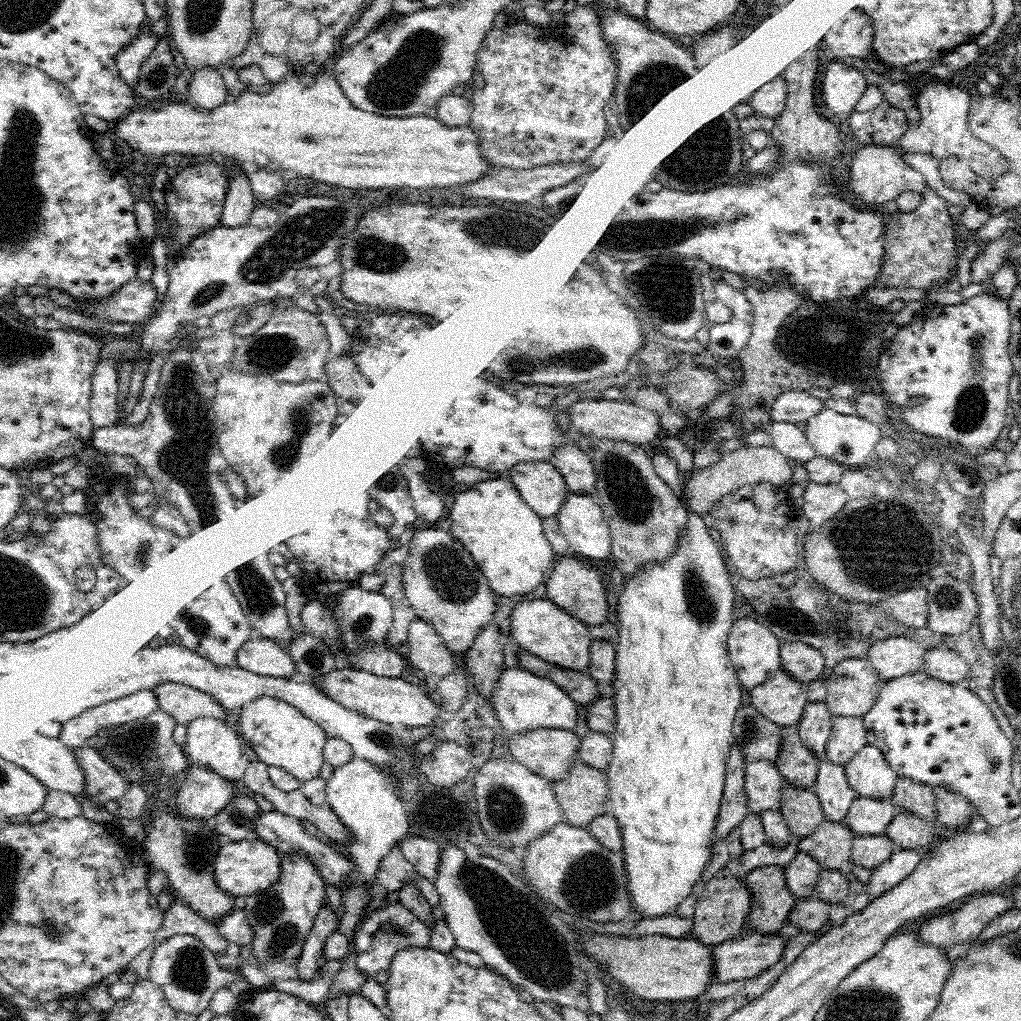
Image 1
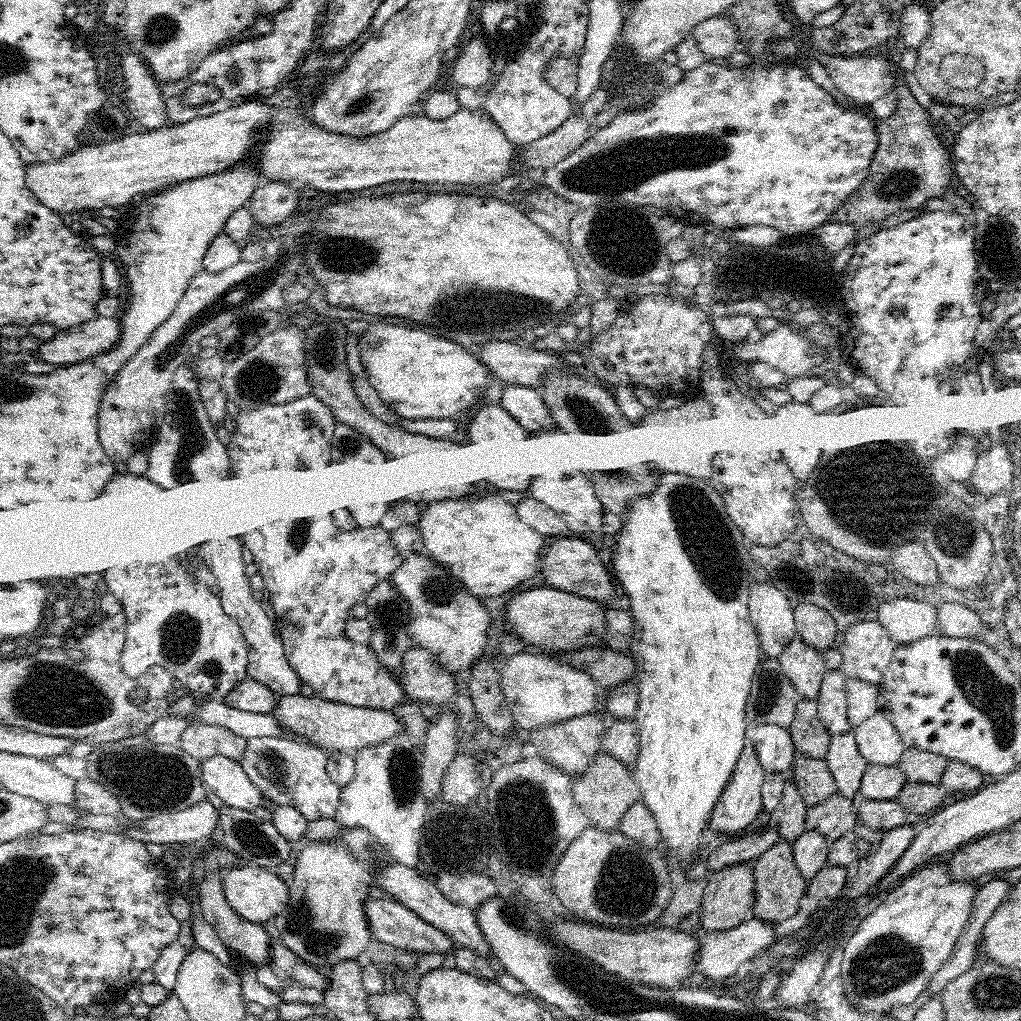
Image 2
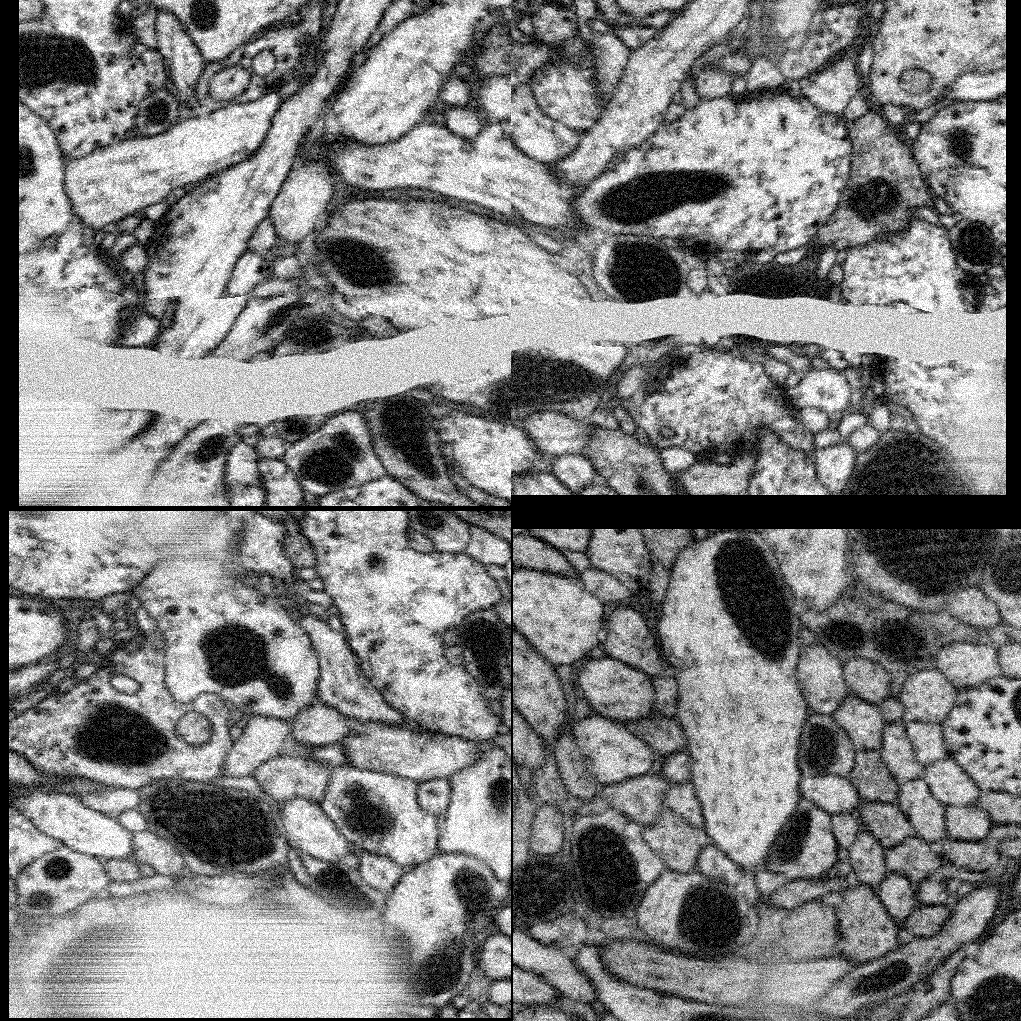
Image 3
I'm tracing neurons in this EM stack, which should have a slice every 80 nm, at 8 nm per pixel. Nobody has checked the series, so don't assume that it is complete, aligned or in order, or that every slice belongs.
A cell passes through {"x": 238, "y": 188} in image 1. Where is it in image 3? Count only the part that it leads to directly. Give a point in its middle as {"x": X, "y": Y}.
{"x": 250, "y": 270}

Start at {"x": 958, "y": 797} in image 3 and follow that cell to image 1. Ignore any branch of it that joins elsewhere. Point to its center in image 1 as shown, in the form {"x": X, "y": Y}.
{"x": 867, "y": 773}

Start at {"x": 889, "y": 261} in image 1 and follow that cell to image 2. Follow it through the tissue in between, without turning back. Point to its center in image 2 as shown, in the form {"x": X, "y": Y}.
{"x": 911, "y": 169}

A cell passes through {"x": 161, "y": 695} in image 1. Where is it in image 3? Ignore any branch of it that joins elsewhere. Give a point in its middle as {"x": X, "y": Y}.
{"x": 283, "y": 777}

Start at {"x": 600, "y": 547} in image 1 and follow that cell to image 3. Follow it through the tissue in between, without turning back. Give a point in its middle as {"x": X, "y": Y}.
{"x": 617, "y": 548}

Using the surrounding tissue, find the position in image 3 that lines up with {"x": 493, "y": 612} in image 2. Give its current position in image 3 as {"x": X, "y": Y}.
{"x": 568, "y": 673}

